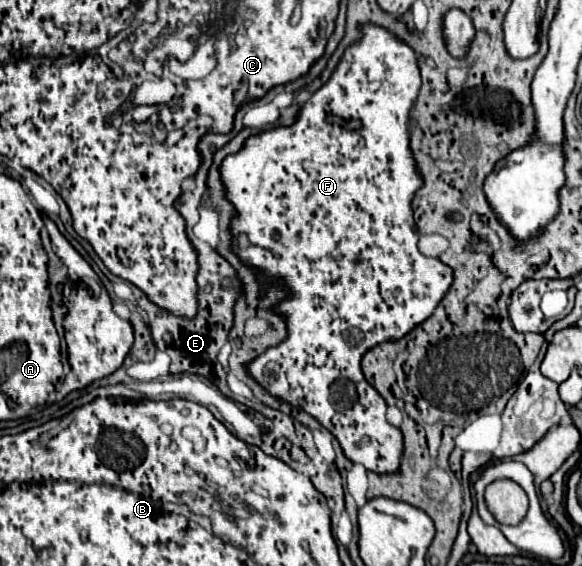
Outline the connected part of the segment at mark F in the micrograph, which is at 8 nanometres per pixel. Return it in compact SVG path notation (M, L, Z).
M367 22L361 26L361 40L357 44L347 46L347 50L343 52L331 78L313 94L313 98L309 102L301 104L297 118L291 126L277 126L273 130L259 132L259 134L247 138L243 148L235 154L229 154L219 166L221 182L225 188L225 198L235 208L235 216L231 218L231 248L233 248L233 252L237 254L237 258L245 266L259 268L257 278L261 280L261 284L267 284L269 280L273 280L273 282L283 280L285 288L289 290L289 294L271 308L271 310L277 310L277 314L287 320L287 338L281 344L267 348L259 358L255 358L249 364L249 374L273 396L277 396L277 398L305 410L313 418L317 418L339 440L345 456L351 462L359 462L367 470L377 472L377 474L391 474L391 472L399 470L399 462L401 462L401 454L403 454L403 434L399 428L395 428L387 422L387 418L385 418L387 404L381 398L381 394L365 380L365 376L361 372L361 358L373 346L387 342L387 340L399 340L399 338L407 336L415 326L425 322L433 314L433 310L437 308L441 298L447 294L449 286L453 284L453 270L437 258L423 256L417 248L419 234L417 234L417 226L413 220L411 202L413 202L415 192L423 186L423 176L419 174L417 162L415 162L411 148L409 148L409 112L415 104L419 88L421 88L421 74L419 74L415 50L407 42L399 40L387 28Z

